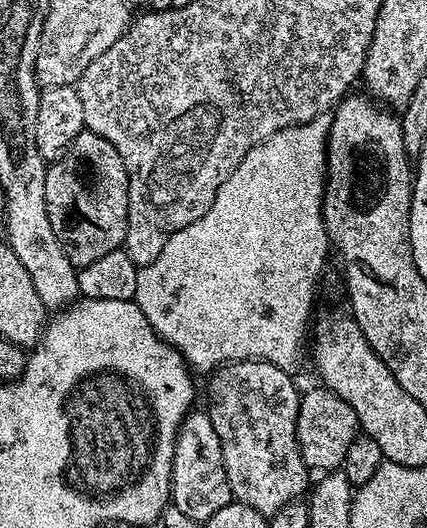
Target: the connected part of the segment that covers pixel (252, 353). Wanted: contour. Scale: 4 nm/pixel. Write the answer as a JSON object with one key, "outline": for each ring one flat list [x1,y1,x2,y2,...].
{"outline":[[328,112,320,113,310,121,304,121,301,125,288,125,286,129,280,129,275,135,271,135,262,145,257,145,235,167,235,171,219,187,215,195,215,201,203,216,195,223,183,227,183,231,175,231,163,243,163,251,155,255,151,263,140,266,137,270,137,282,135,283,135,295,133,300,137,302,139,311,143,311,147,323,156,331,161,340,173,346,180,353,185,364,194,370,205,369,212,371,218,365,228,365,231,361,266,361,279,371,293,375,301,365,301,340,306,340,307,326,310,324,309,312,313,309,313,296,317,293,317,280,325,269,325,256,331,253,329,232,325,230,325,214,323,212,323,198,325,196,325,170,327,168,327,138,329,136]]}

